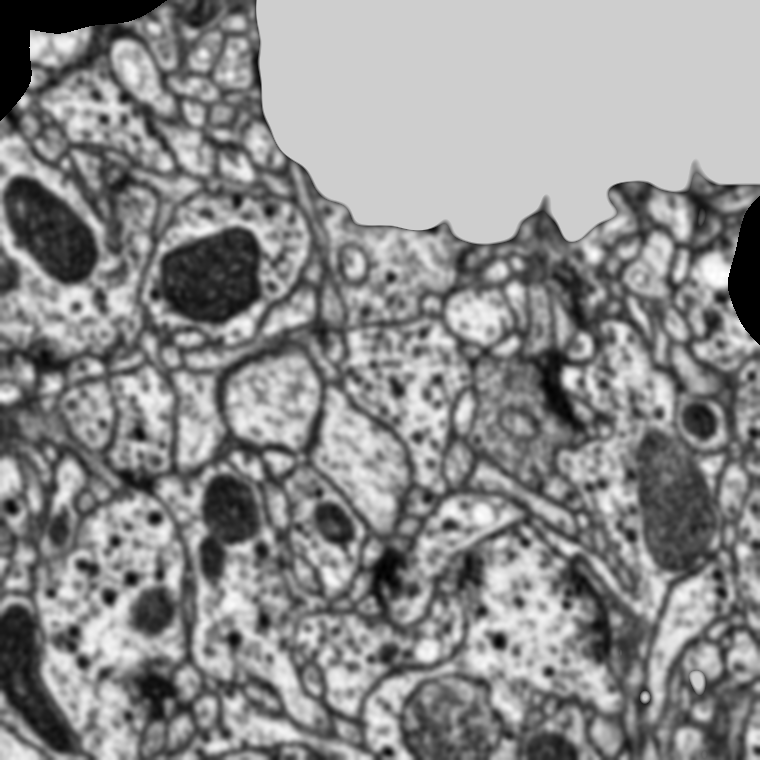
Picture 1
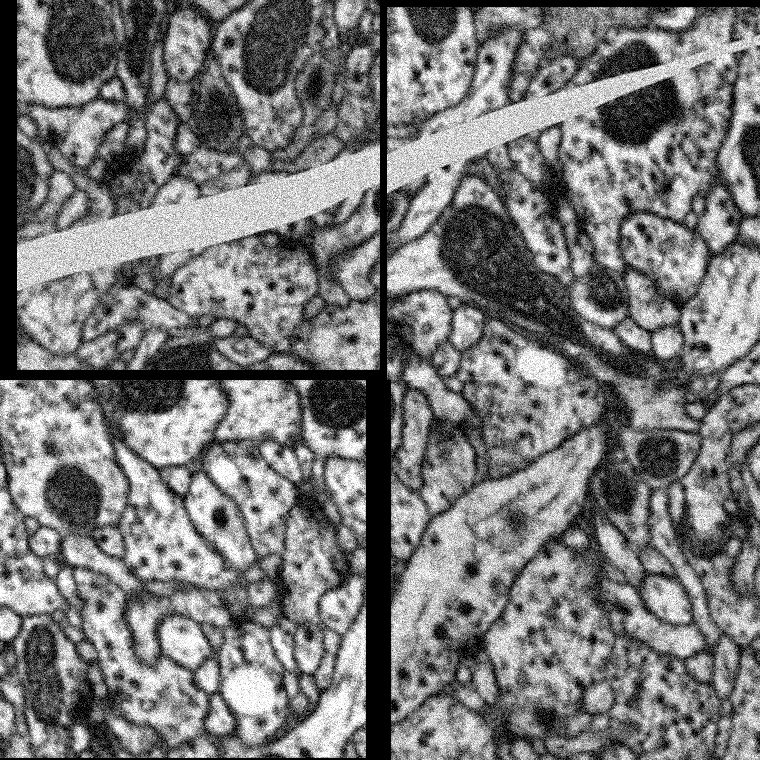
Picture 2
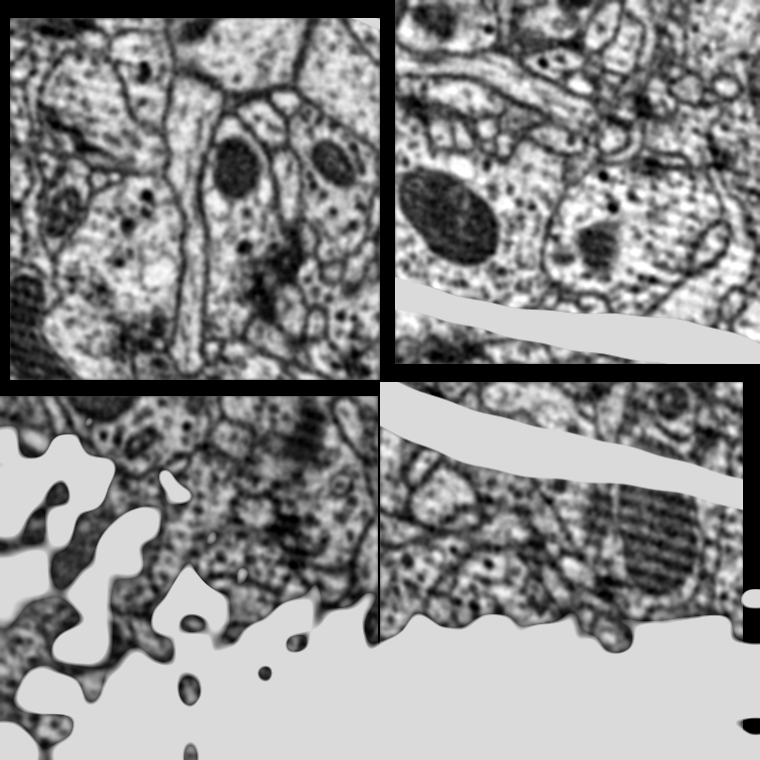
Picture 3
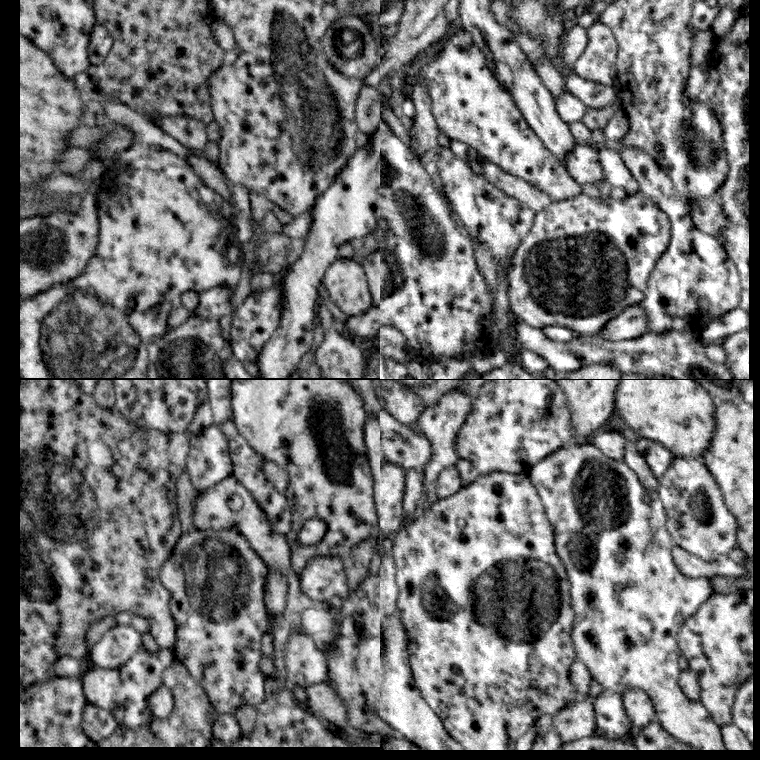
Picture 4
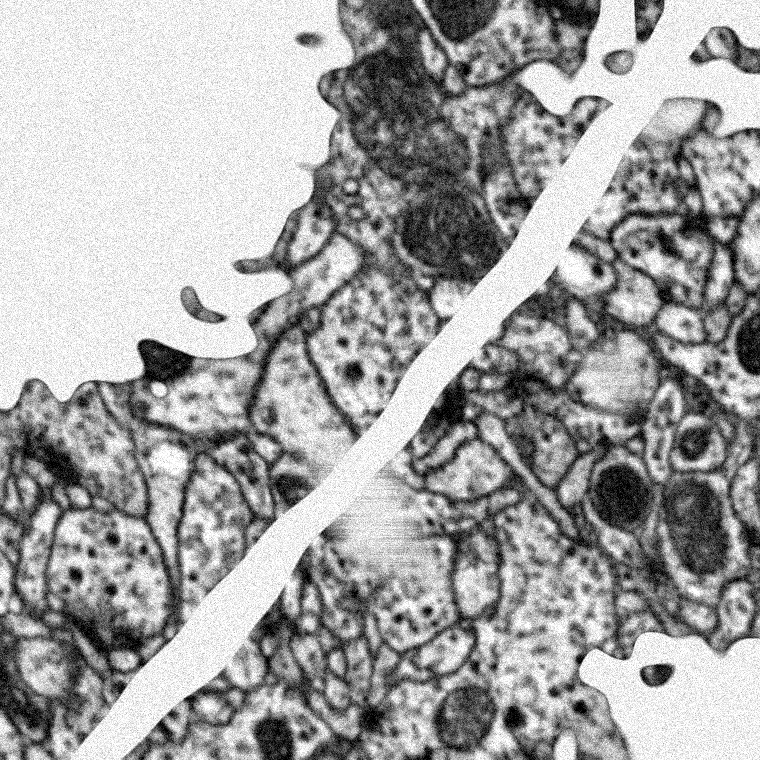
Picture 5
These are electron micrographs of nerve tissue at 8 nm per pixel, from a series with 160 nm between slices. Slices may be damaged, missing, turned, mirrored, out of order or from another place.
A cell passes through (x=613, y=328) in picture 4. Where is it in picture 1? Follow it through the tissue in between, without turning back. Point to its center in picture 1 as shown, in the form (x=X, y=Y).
(x=303, y=309)

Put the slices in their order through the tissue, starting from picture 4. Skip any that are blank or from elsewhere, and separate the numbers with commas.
4, 1, 3, 5, 2

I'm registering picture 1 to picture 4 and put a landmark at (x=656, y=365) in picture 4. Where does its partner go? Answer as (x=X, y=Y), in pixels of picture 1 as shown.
(x=288, y=367)

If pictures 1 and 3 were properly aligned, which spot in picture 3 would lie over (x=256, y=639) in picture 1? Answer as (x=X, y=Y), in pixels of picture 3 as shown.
(x=260, y=301)

